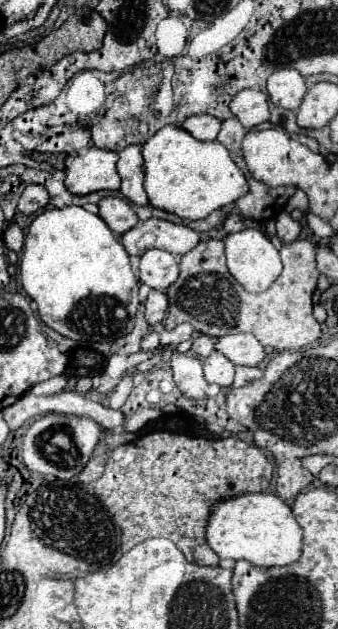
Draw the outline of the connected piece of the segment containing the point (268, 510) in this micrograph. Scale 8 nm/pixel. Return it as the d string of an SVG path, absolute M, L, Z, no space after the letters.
M259 492L243 494L237 498L223 500L211 508L211 518L207 526L207 542L217 552L219 558L249 560L255 566L287 566L301 556L303 532L297 524L291 506L279 496Z

